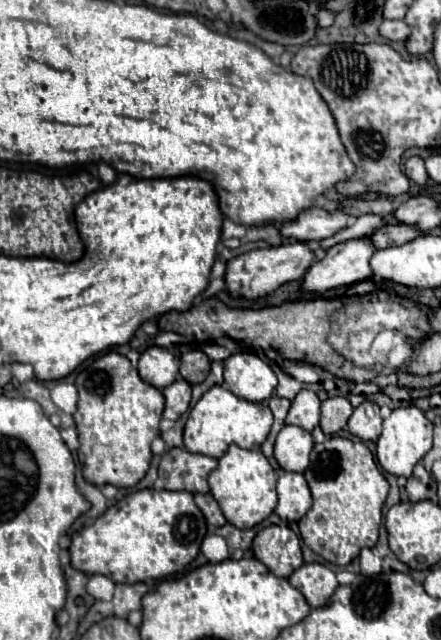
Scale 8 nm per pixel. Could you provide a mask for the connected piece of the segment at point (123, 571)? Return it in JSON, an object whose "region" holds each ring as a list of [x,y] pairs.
{"region":[[[138,490],[110,506],[92,526],[76,532],[70,544],[72,566],[88,576],[104,574],[116,584],[160,580],[182,572],[200,552],[206,520],[188,492]]]}

